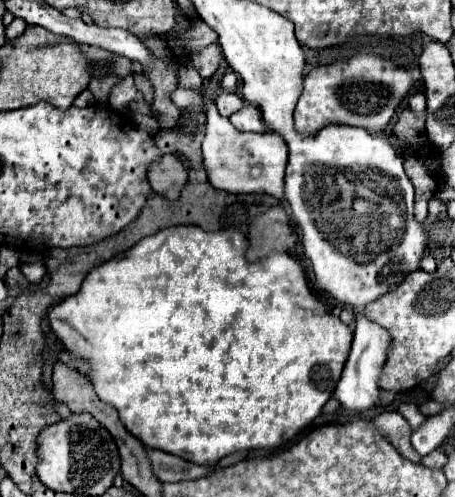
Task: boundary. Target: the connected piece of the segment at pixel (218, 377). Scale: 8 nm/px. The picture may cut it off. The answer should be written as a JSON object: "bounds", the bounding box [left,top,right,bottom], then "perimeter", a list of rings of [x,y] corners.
{"bounds":[47,225,353,465],"perimeter":[[[193,225],[161,229],[159,233],[141,239],[125,253],[95,267],[85,277],[83,287],[77,295],[69,297],[67,301],[61,301],[47,314],[53,333],[63,341],[65,349],[81,359],[89,359],[89,379],[99,399],[117,409],[119,419],[127,427],[127,431],[151,449],[161,449],[197,465],[217,463],[221,457],[227,457],[237,451],[277,449],[279,445],[285,445],[295,439],[307,425],[311,425],[321,415],[323,405],[333,397],[335,385],[341,377],[343,365],[351,349],[353,329],[329,312],[324,301],[309,291],[305,269],[295,257],[275,252],[259,260],[259,265],[249,265],[245,261],[245,251],[247,239],[239,231],[207,233]]]}

